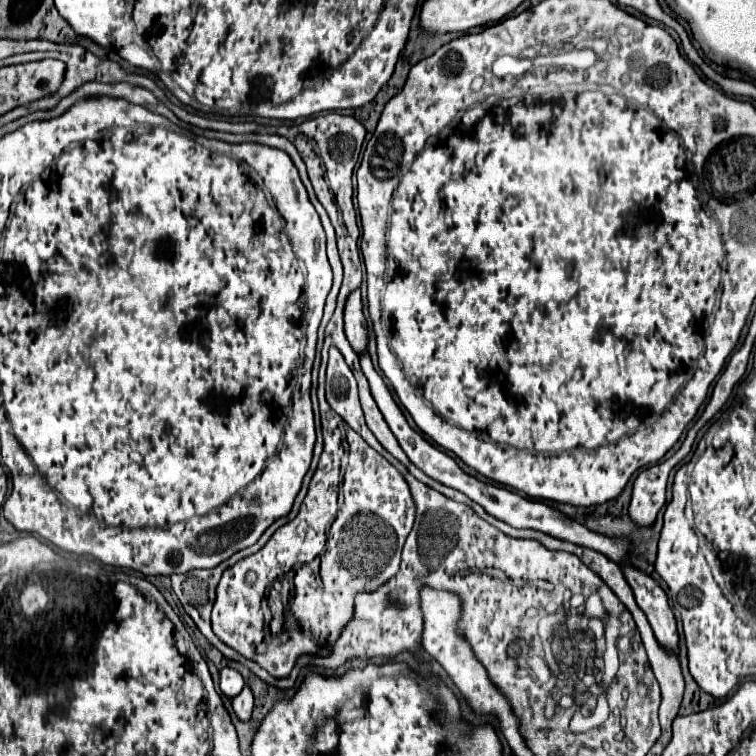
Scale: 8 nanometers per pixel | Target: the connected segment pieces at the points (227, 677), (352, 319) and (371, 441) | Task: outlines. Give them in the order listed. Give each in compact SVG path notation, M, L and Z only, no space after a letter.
M231 667L221 669L221 691L227 697L235 697L239 693L239 689L243 689L243 685L245 685L245 681L239 671L235 671Z
M355 289L349 293L347 303L345 303L345 311L343 311L343 319L345 319L345 333L347 333L351 347L357 353L363 351L367 347L367 323L363 317L361 289Z
M331 347L329 349L329 365L327 365L327 403L335 413L339 413L351 429L355 429L367 445L371 445L375 451L385 455L387 451L379 445L375 435L365 425L365 417L361 411L361 403L357 397L357 381L351 373L351 369L345 365L343 355Z

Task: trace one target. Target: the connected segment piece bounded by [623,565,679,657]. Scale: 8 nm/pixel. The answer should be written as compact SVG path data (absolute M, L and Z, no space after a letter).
M623 567L623 573L635 593L637 605L645 611L653 633L659 641L659 645L679 657L679 633L677 633L677 621L673 611L669 609L667 595L663 589L645 573L637 571L635 567Z

